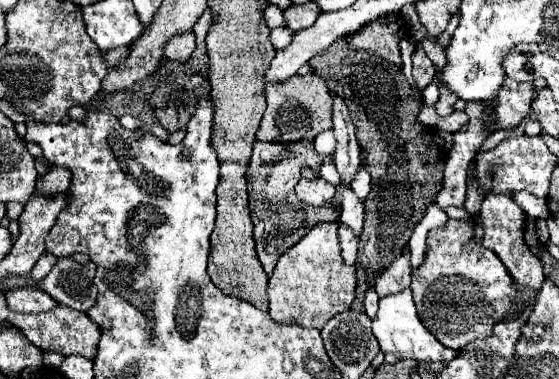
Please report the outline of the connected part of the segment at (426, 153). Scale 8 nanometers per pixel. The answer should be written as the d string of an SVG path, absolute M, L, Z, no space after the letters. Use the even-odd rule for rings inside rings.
M341 36L325 52L313 56L309 66L319 74L331 94L343 96L349 114L353 118L357 140L363 152L363 166L371 174L371 192L365 198L365 226L359 236L359 256L357 256L357 294L353 300L353 310L363 312L363 296L369 286L369 276L377 276L387 268L407 246L415 224L423 218L427 204L435 202L435 196L443 186L445 152L435 148L435 128L419 124L419 112L423 100L415 96L411 84L407 82L403 68L375 60L373 52L353 52L347 48L349 36Z

